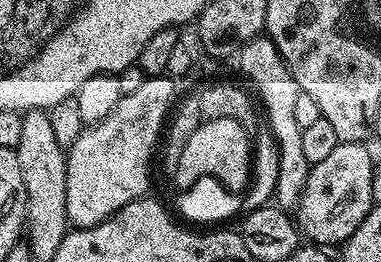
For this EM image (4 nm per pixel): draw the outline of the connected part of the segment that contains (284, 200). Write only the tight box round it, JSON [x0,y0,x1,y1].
[238,37,310,209]

